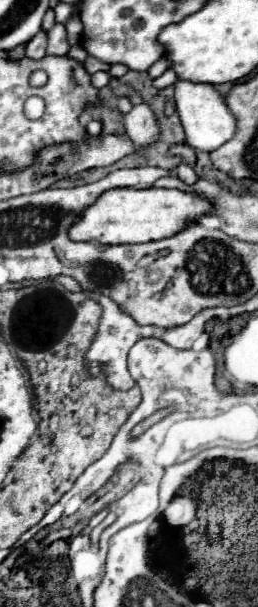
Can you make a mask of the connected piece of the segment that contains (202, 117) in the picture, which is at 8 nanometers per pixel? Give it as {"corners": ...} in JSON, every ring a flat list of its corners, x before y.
{"corners":[[177,81,175,85,175,103,181,117,185,139,197,151,215,151,235,133,235,119,225,105,225,99,213,89,213,85,197,85,189,81]]}

